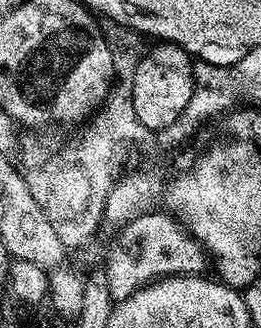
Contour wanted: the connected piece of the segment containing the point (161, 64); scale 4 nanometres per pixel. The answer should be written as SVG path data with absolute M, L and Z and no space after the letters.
M154 43L150 50L134 65L132 102L136 107L136 118L144 128L163 131L174 124L192 98L195 58L185 53L179 45Z

